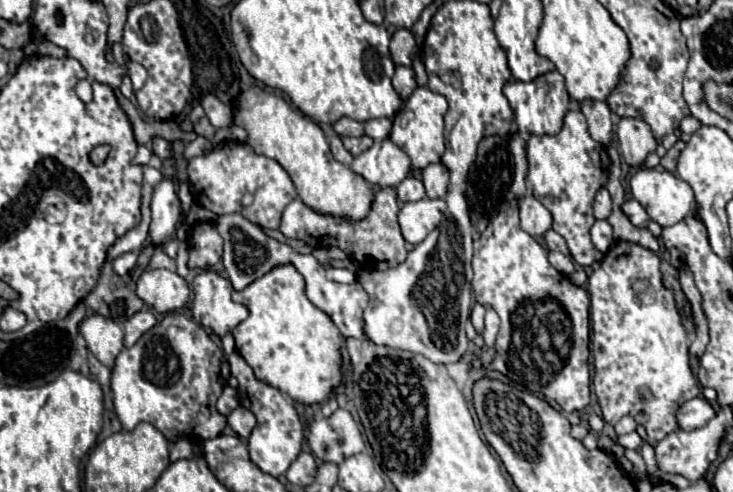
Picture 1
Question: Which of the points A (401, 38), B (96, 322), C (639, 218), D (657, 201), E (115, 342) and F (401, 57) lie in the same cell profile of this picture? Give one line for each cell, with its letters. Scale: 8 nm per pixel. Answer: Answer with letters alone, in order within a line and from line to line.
A F
B E
C
D

